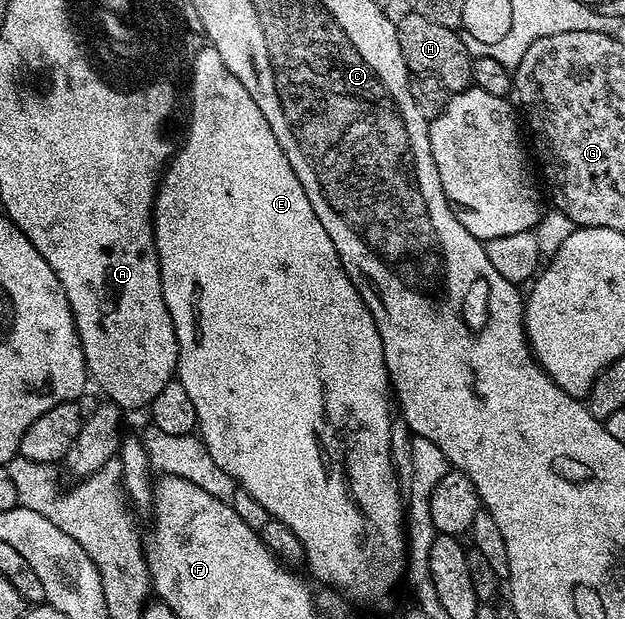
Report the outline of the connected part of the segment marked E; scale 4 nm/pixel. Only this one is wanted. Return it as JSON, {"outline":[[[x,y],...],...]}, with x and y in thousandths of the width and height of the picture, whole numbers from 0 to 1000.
{"outline":[[[325,74],[317,86],[312,82],[307,90],[301,199],[296,202],[294,225],[290,228],[285,244],[274,250],[256,286],[253,315],[246,320],[246,389],[256,423],[256,456],[262,475],[262,494],[269,494],[269,507],[275,514],[275,527],[282,533],[282,553],[285,554],[282,611],[291,619],[294,630],[301,630],[301,638],[307,641],[307,656],[314,656],[314,675],[317,677],[314,698],[323,716],[330,719],[330,735],[339,746],[346,746],[346,753],[352,753],[352,759],[358,759],[358,766],[370,769],[384,784],[386,793],[403,798],[403,805],[410,805],[410,811],[416,811],[416,817],[422,817],[422,824],[429,824],[434,837],[454,843],[454,850],[461,850],[461,856],[467,856],[467,863],[474,863],[474,869],[480,869],[486,911],[496,916],[496,924],[506,935],[522,942],[517,945],[552,960],[562,971],[605,969],[610,963],[621,961],[624,950],[635,947],[643,924],[646,931],[646,919],[653,911],[650,900],[653,866],[646,858],[646,809],[643,796],[637,792],[637,772],[630,767],[630,748],[624,738],[627,628],[624,606],[614,585],[614,559],[608,553],[608,540],[602,533],[602,520],[592,506],[590,491],[582,488],[582,481],[573,473],[570,462],[563,462],[563,456],[544,423],[544,410],[538,410],[538,397],[531,397],[531,384],[525,384],[525,372],[518,372],[518,365],[512,365],[512,352],[506,352],[506,339],[499,339],[499,326],[493,326],[493,313],[486,313],[486,300],[480,300],[480,288],[474,281],[474,275],[467,275],[467,262],[461,262],[454,242],[448,242],[448,229],[442,229],[442,216],[435,216],[435,204],[429,204],[422,184],[416,184],[416,171],[410,171],[410,165],[403,165],[403,152],[397,152],[397,145],[390,145],[390,139],[384,139],[384,126],[378,126],[378,120],[371,120],[371,113],[365,113],[365,107],[358,107],[358,94],[352,94],[346,78]]]}

